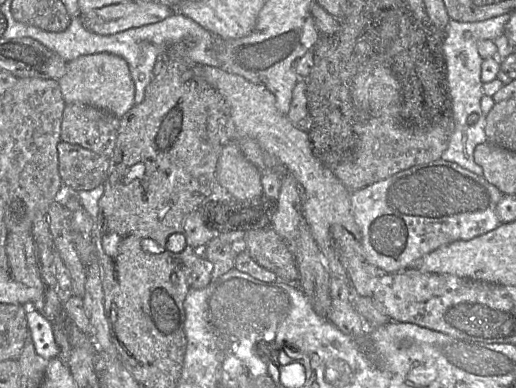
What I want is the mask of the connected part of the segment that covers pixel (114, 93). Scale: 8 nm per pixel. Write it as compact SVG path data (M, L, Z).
M101 52L79 56L67 63L66 72L58 80L66 104L84 103L122 118L134 105L134 82L127 62L120 56Z

